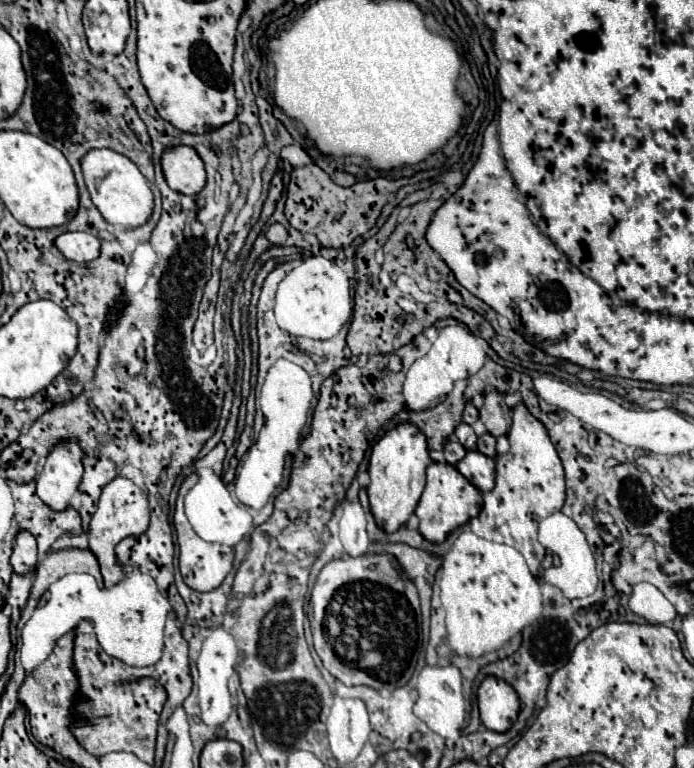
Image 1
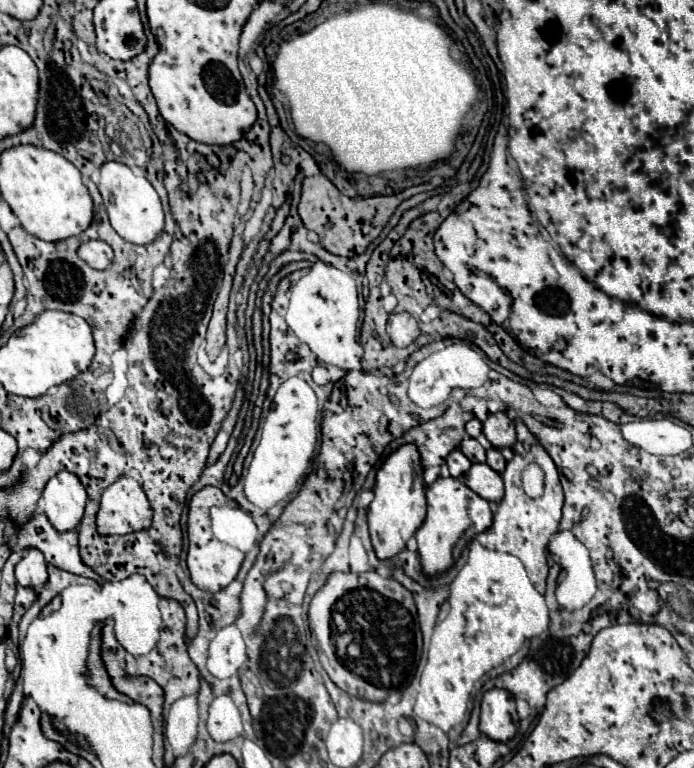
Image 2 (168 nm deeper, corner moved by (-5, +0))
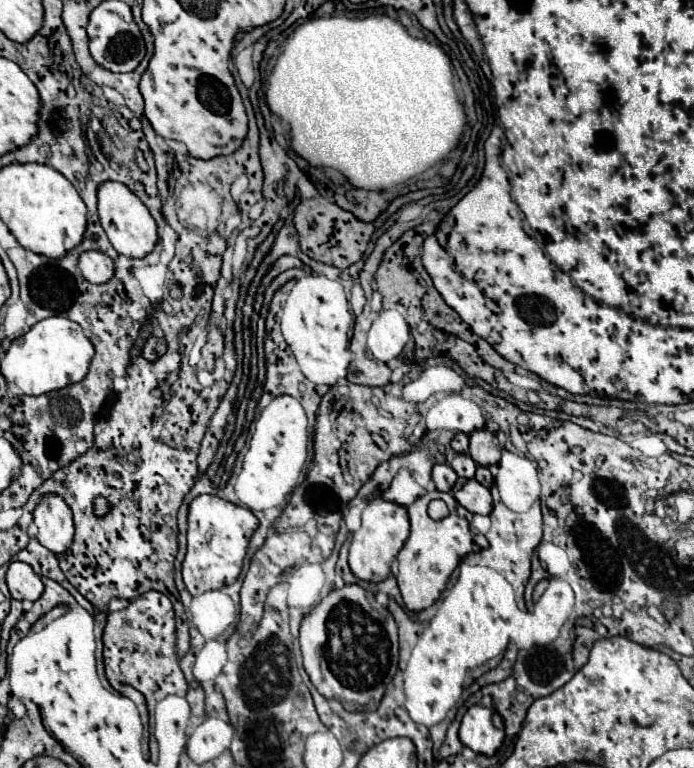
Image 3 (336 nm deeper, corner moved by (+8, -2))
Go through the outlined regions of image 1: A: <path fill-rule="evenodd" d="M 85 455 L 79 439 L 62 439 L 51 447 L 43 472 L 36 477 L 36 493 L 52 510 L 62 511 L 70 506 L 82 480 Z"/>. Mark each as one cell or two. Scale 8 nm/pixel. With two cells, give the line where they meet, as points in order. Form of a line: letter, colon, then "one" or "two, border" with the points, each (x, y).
A: one

